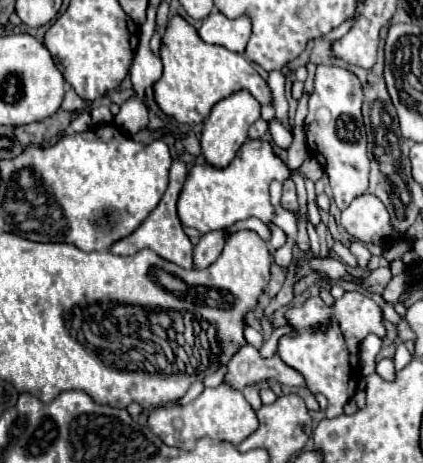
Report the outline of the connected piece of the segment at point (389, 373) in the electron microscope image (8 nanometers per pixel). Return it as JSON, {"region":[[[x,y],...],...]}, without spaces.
{"region":[[[384,358],[384,360],[380,360],[380,362],[376,364],[376,372],[378,372],[384,380],[394,380],[394,378],[396,378],[394,364],[392,364],[392,360],[388,360],[388,358]]]}

